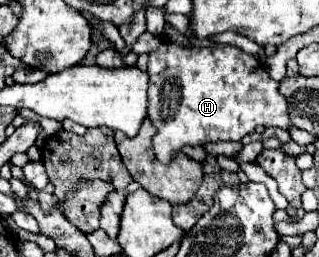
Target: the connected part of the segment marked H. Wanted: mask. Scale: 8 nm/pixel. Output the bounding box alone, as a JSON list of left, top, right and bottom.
[148,39,292,161]

